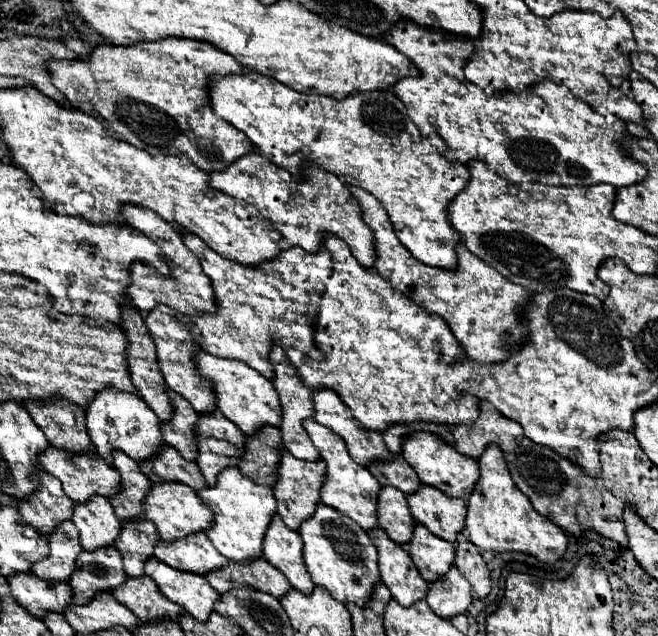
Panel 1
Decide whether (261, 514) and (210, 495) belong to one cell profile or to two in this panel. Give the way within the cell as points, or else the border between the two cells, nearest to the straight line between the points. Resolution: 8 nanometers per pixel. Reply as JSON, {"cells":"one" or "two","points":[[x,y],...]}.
{"cells":"one","points":[[236,499]]}

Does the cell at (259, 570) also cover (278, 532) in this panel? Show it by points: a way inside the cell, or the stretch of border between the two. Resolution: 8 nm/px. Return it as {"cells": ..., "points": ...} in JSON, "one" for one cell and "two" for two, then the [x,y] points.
{"cells":"two","points":[[263,557],[269,564],[283,572],[292,587]]}

